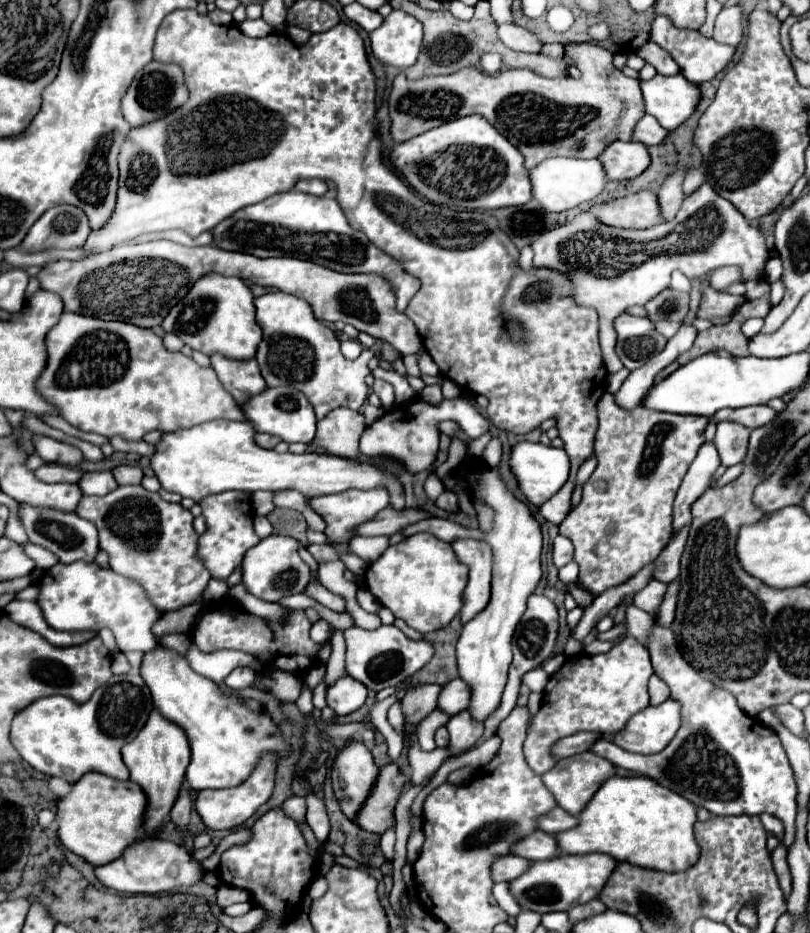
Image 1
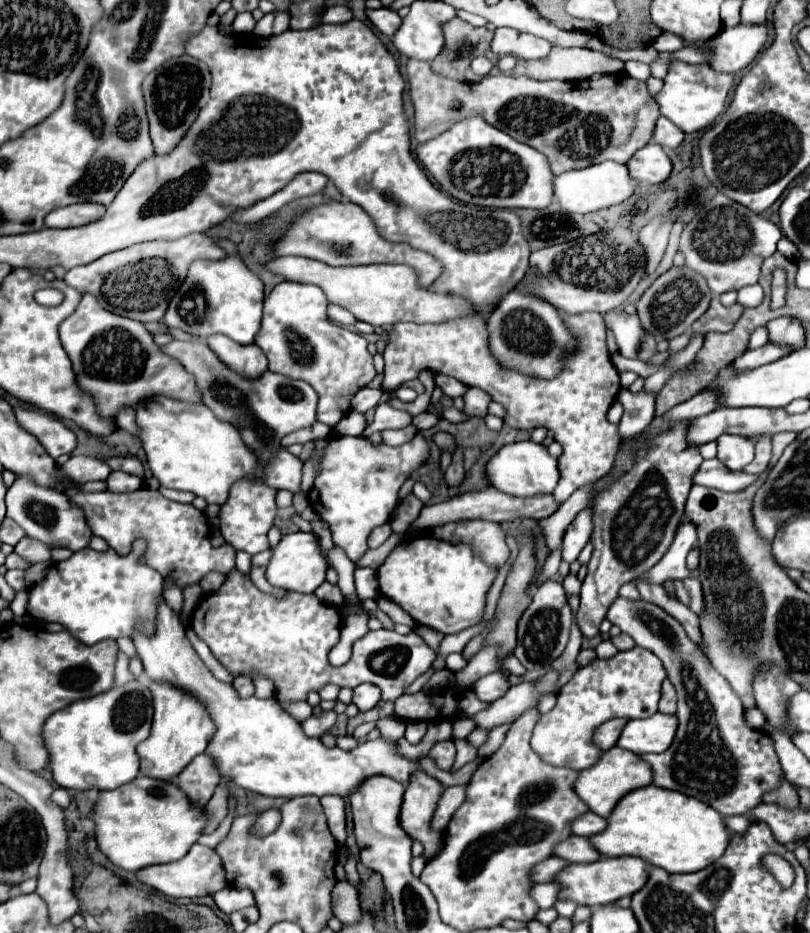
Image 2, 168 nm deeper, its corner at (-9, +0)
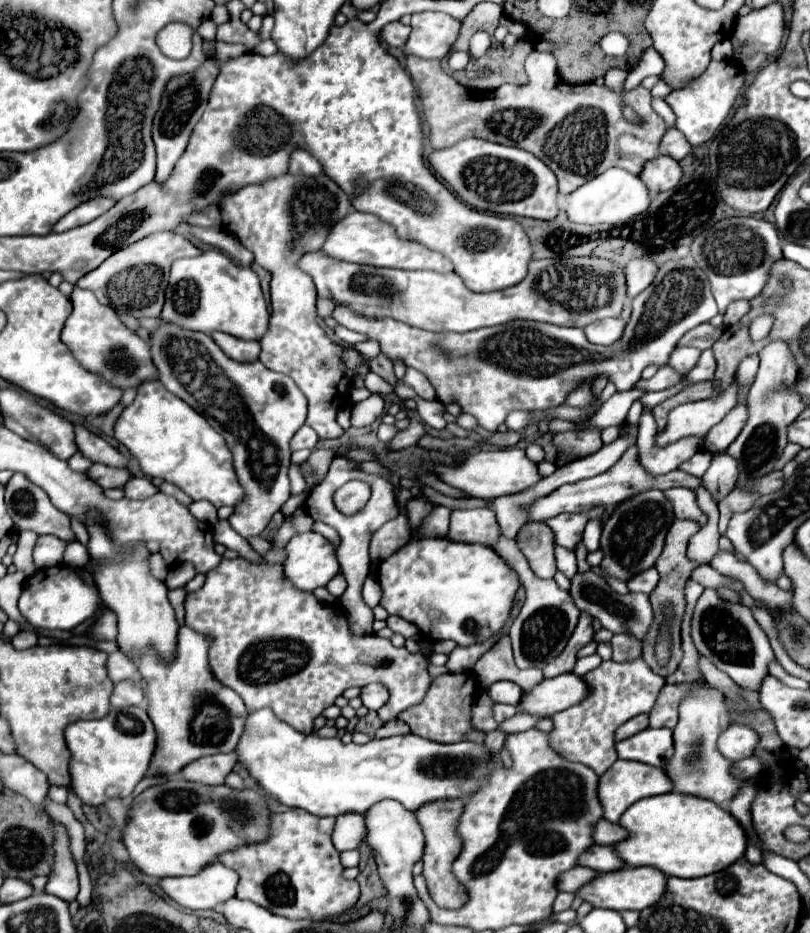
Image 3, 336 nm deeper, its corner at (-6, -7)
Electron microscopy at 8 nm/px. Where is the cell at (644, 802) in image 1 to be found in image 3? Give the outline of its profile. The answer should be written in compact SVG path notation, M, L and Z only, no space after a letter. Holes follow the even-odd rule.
M675 792L643 798L629 806L623 816L619 818L619 826L627 828L627 838L613 844L615 854L625 860L623 864L627 866L655 866L667 876L677 876L677 878L699 878L707 876L713 872L719 872L733 864L737 858L743 856L745 846L747 846L747 836L739 822L723 808L717 804L711 804L709 800L695 798L695 796L683 796Z

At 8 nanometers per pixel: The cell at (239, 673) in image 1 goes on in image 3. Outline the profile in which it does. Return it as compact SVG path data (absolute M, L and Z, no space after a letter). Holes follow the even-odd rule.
M181 626L173 664L161 664L153 652L147 652L139 660L139 674L147 682L147 714L157 732L157 746L151 760L153 776L173 776L201 756L231 752L239 742L243 720L247 718L245 702L237 692L215 680L207 662L207 646L209 638Z

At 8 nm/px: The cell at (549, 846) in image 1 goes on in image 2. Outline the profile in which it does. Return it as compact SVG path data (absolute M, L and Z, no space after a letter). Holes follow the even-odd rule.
M572 835L556 845L556 857L562 857L570 863L590 863L598 860L600 853L590 843L590 837Z

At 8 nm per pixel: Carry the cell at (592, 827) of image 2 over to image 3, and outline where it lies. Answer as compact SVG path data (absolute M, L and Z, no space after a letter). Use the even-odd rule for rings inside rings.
M599 820L595 824L595 828L593 828L593 840L595 840L595 844L603 844L603 846L607 844L607 846L611 846L615 842L621 842L625 836L627 836L627 832L619 824L611 824L607 820Z

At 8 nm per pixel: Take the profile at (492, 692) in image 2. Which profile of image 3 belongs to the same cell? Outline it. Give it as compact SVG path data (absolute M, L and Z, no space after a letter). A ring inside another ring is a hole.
M495 682L487 688L487 696L495 704L517 704L521 696L521 688L515 682Z

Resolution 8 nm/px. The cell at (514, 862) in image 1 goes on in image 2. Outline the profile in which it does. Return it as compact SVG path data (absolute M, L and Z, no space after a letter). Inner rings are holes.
M550 857L550 859L538 863L538 865L532 869L532 879L534 879L536 883L550 883L550 881L554 881L554 877L556 877L562 869L566 869L568 865L570 865L570 863L568 863L566 859Z

